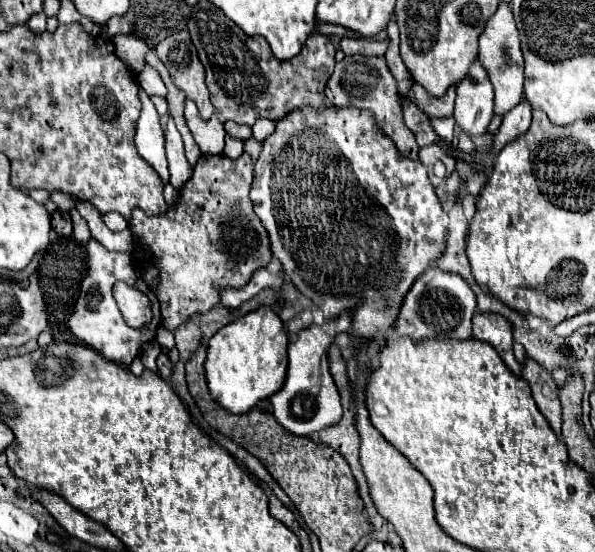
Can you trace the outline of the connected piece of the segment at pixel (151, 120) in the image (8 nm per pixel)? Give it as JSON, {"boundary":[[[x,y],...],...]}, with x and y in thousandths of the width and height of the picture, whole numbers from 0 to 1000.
{"boundary":[[[234,158],[234,183],[237,183],[237,212],[230,219],[227,266],[234,281],[267,313],[271,328],[281,335],[284,306],[277,288],[277,248],[274,248],[274,230],[267,223],[267,205],[261,201],[261,190],[237,158]]]}

